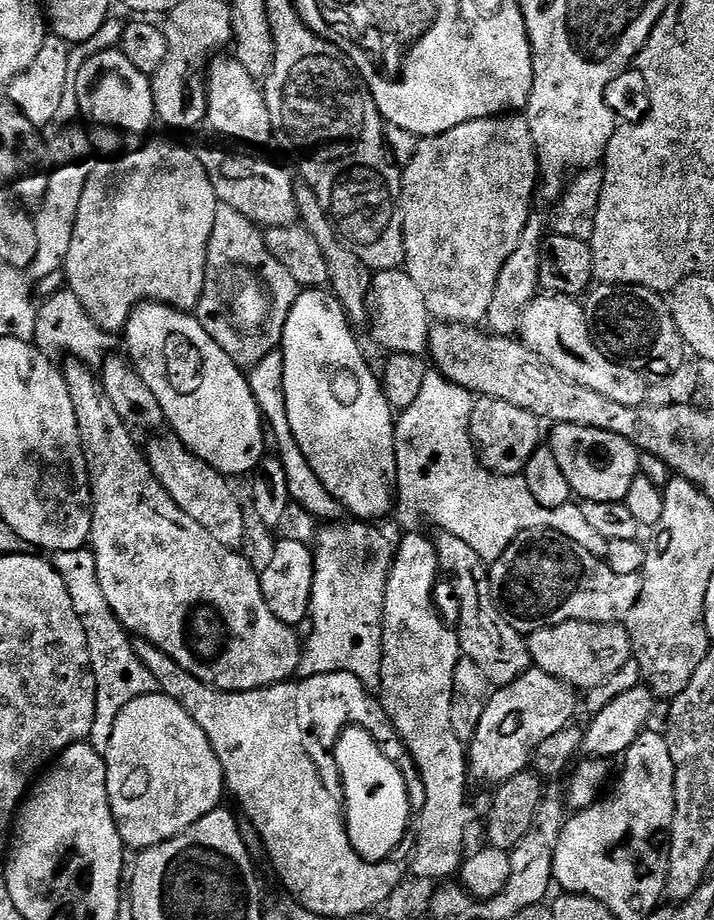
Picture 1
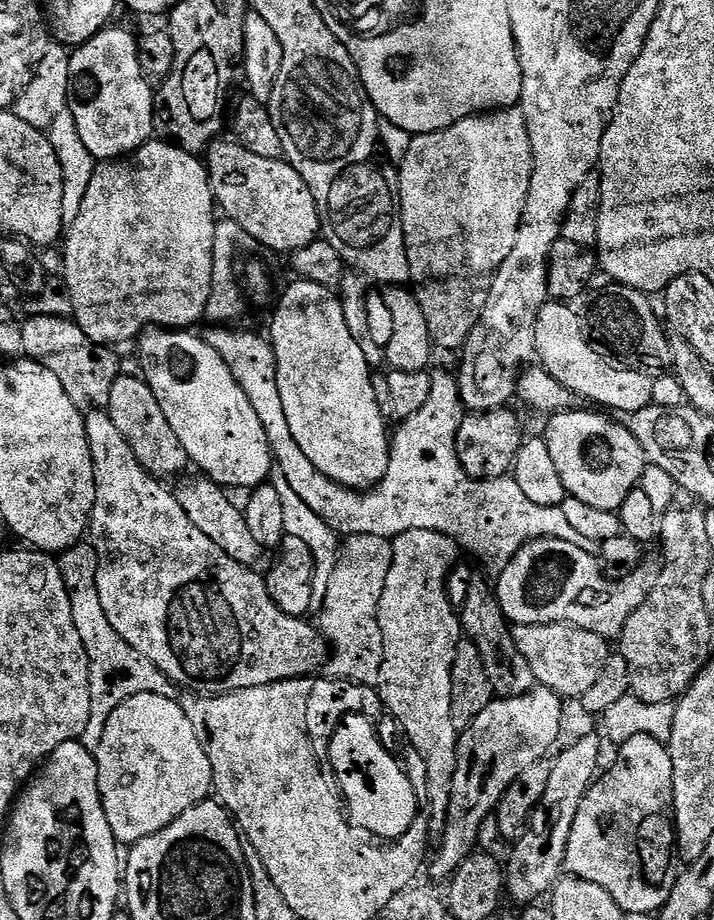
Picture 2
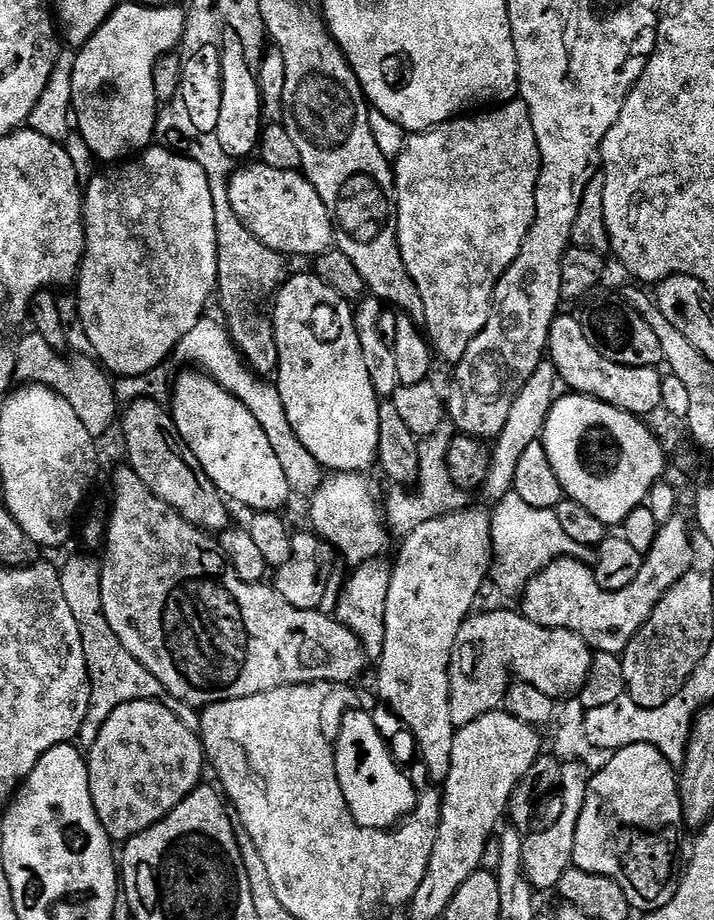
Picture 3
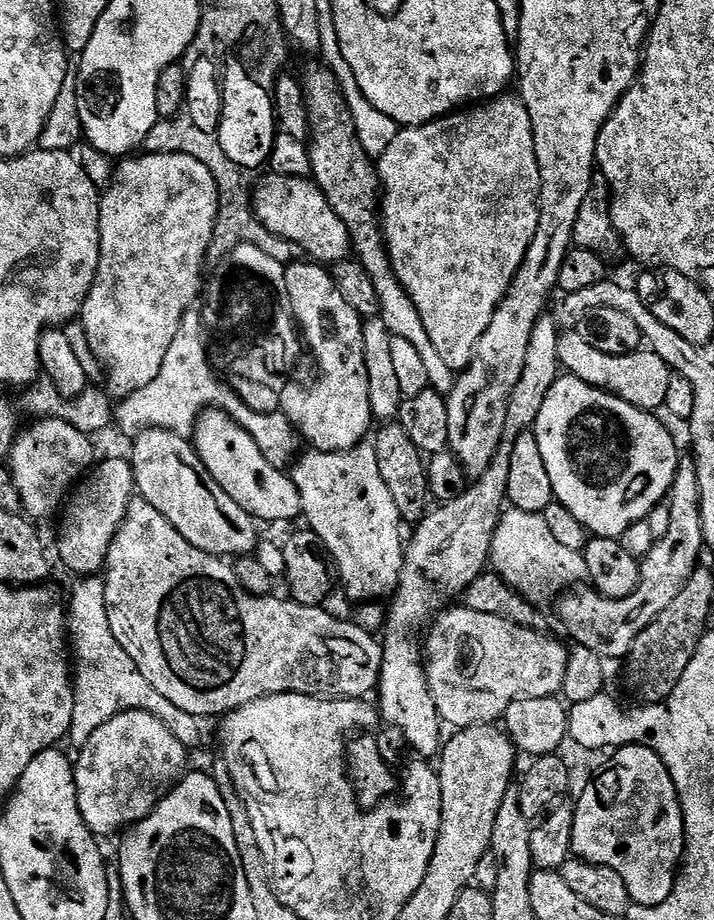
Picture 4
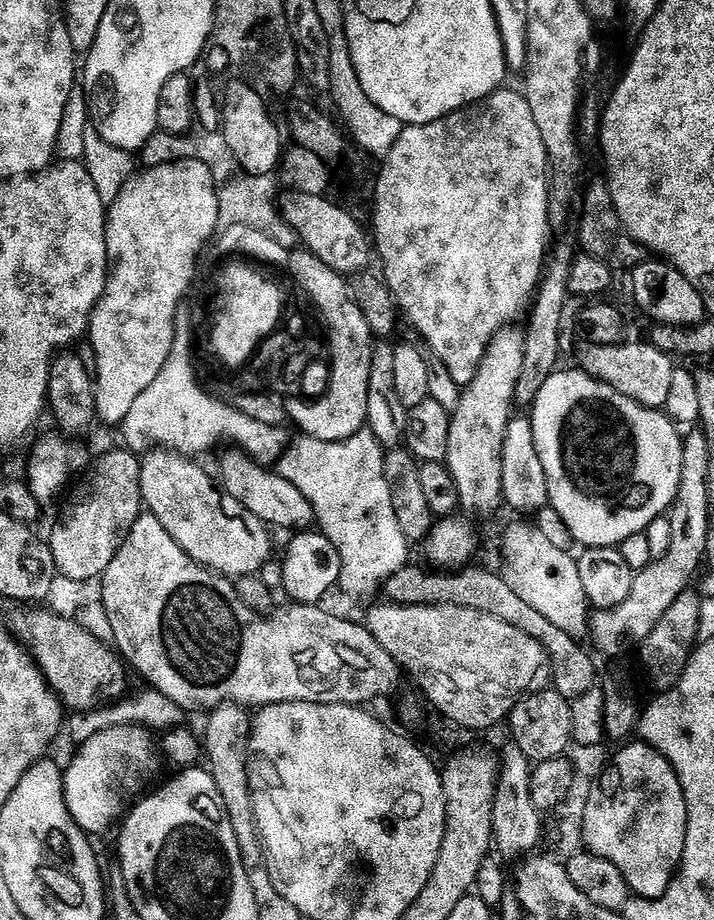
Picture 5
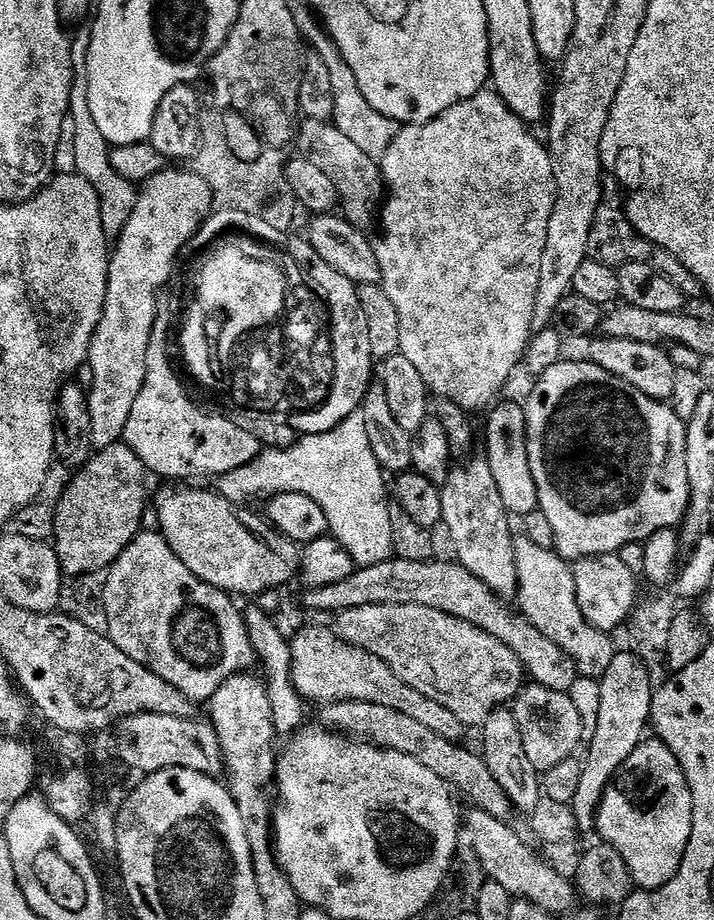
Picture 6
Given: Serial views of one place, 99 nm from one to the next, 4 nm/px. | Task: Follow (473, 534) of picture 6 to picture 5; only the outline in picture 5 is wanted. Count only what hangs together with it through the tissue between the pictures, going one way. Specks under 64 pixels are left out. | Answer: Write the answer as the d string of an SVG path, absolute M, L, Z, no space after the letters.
M502 331L492 339L478 374L461 391L458 410L451 415L450 446L446 446L444 464L458 488L460 508L476 516L488 516L504 504L502 446L506 426L514 415L518 374L522 374L524 357L524 332L512 331Z

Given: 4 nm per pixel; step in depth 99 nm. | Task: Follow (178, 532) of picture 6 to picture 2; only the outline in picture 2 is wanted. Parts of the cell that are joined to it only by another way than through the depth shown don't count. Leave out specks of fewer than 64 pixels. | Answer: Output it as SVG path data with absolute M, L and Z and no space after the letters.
M122 374L114 382L110 390L110 402L106 409L108 416L118 426L122 438L130 442L130 450L134 450L134 458L142 467L157 478L176 476L190 468L190 461L182 442L178 442L178 434L166 422L166 414L162 414L162 406L158 406L158 397L154 390L139 375Z

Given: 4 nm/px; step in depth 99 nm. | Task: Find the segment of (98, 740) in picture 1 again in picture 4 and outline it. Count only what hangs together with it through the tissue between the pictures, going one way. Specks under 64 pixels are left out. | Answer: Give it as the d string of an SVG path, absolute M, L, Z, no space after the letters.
M85 575L76 580L72 588L72 597L66 600L66 627L70 633L70 644L74 656L80 661L74 664L74 718L70 722L67 739L72 740L73 749L86 746L90 734L98 730L98 726L106 726L110 718L130 710L142 710L154 714L175 736L184 741L184 747L195 750L204 740L204 732L200 729L201 721L194 714L186 714L169 702L163 694L158 694L146 678L142 678L142 670L122 650L118 638L114 638L114 630L110 630L110 618L106 614L106 586L99 575Z

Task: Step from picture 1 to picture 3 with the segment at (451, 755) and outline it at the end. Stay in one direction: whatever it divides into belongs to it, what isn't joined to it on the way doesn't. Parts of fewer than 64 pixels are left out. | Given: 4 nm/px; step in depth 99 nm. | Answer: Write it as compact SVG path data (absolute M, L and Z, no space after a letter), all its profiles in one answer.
M467 506L461 507L459 510L448 510L445 511L443 516L439 516L438 518L434 518L430 522L422 522L422 526L418 526L414 531L407 533L403 537L404 545L400 548L400 553L396 556L396 564L395 562L391 565L391 576L389 578L389 588L388 593L386 594L386 642L384 643L384 649L382 650L382 654L380 655L380 659L378 661L378 667L380 669L376 672L376 688L375 691L378 693L380 691L380 696L382 699L385 700L386 703L389 704L390 707L393 708L394 711L396 711L396 716L398 719L401 720L402 723L405 724L406 727L409 728L410 731L412 731L412 736L414 739L416 739L416 748L418 751L420 751L420 756L422 759L424 759L424 768L426 771L428 771L428 776L433 785L440 786L443 785L444 780L448 777L450 774L450 754L454 750L454 738L456 737L456 724L452 721L450 718L450 688L448 686L448 663L452 659L452 647L454 646L454 642L456 641L456 638L458 636L458 630L462 626L462 622L464 620L467 620L470 613L473 611L472 603L476 600L476 595L480 592L480 587L484 584L484 579L489 579L490 576L490 569L493 567L494 564L494 549L492 546L492 518L489 512L489 509L484 508L467 508Z

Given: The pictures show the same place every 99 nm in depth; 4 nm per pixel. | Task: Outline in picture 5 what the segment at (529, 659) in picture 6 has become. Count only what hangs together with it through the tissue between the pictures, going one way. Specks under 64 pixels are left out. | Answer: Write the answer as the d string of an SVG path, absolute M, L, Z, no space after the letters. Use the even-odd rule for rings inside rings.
M405 566L384 581L382 592L394 604L445 604L446 606L462 606L470 610L480 610L492 614L494 618L502 618L502 622L510 622L510 626L518 626L522 634L534 638L548 652L548 667L550 669L550 684L562 698L570 702L586 694L598 684L596 679L596 664L592 661L593 653L583 647L581 641L570 638L563 630L558 630L554 622L538 614L534 606L522 602L514 590L504 581L499 571L491 572L488 568L472 568L464 566L459 570L440 570L444 572L427 572L424 568ZM456 571L456 572L448 572ZM592 655L592 656L591 656Z

